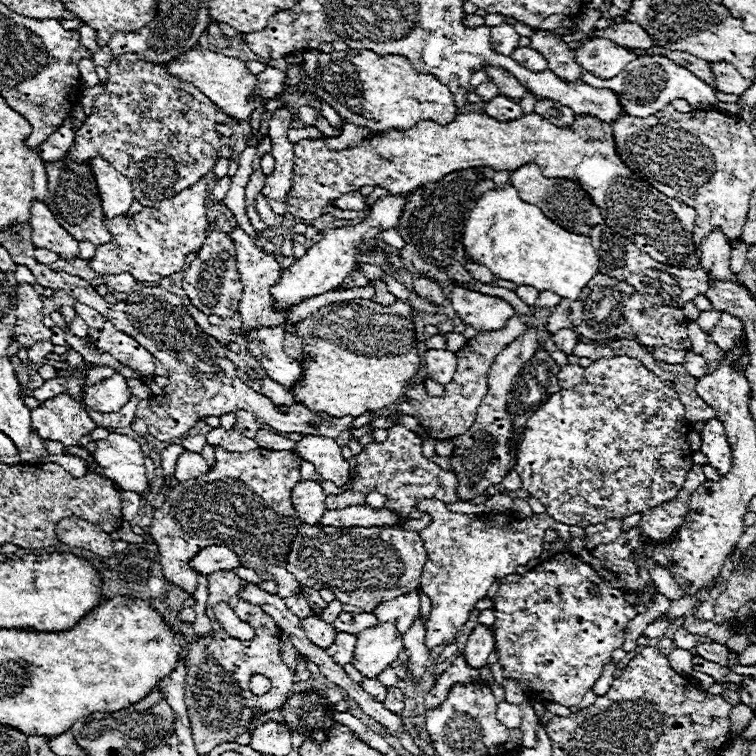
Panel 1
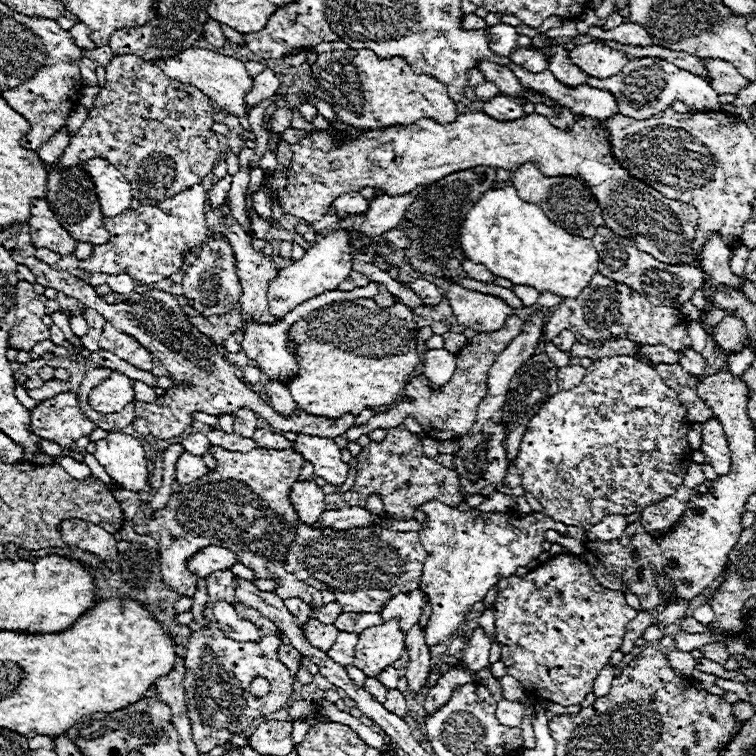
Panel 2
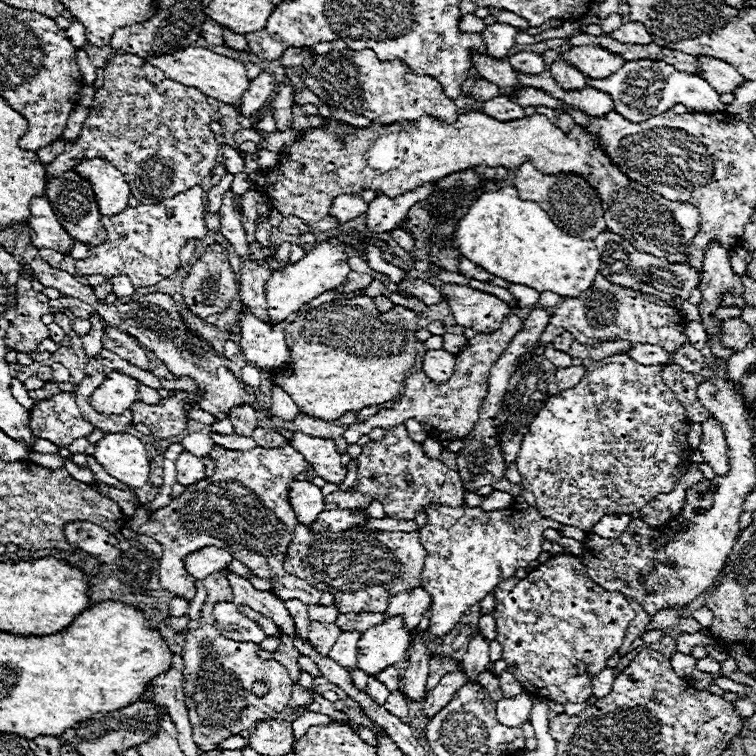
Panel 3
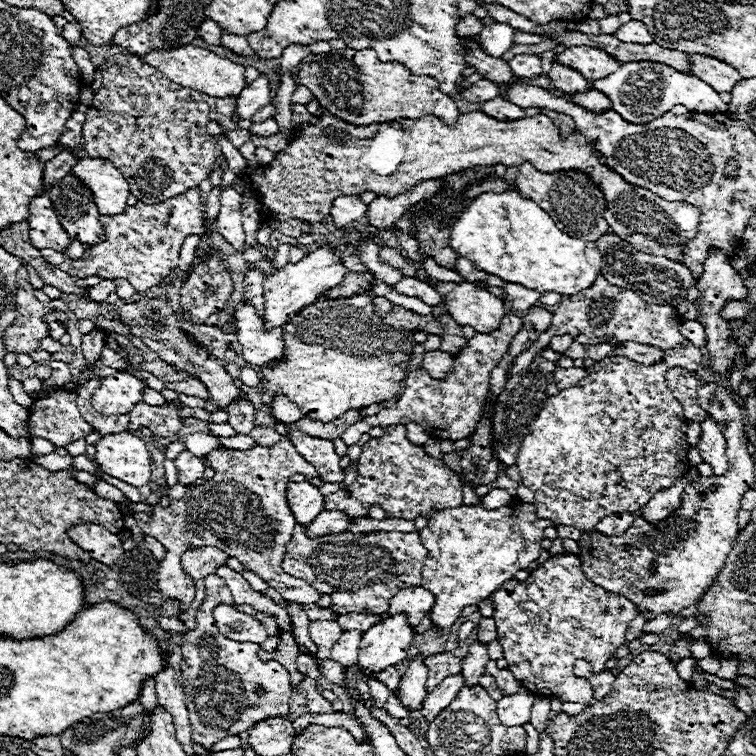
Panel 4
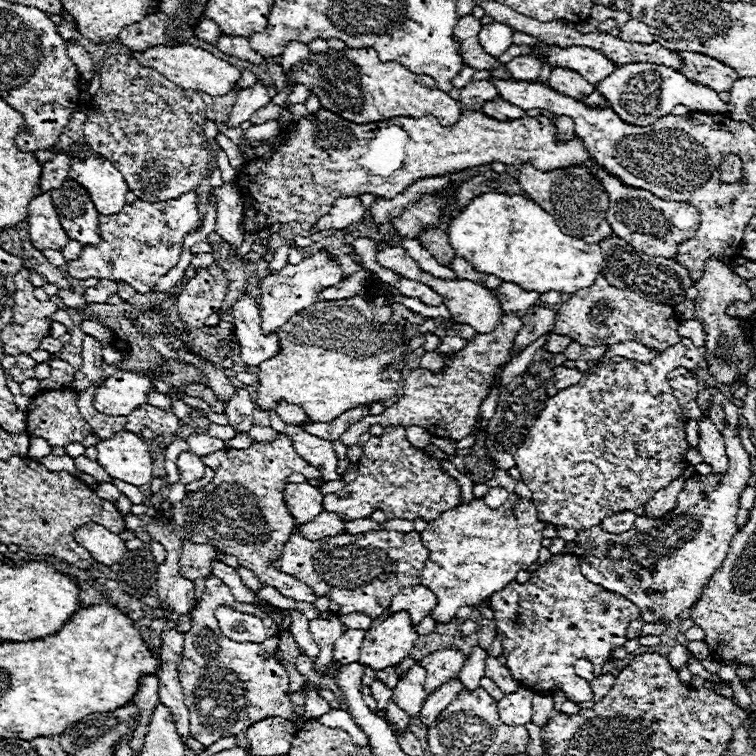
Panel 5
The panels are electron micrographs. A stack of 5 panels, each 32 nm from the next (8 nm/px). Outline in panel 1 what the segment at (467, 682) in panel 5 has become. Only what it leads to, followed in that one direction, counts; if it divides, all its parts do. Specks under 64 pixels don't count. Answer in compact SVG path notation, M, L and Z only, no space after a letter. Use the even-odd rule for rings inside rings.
M478 624L466 642L464 658L472 668L484 668L488 652L492 652L492 648L494 648L494 634L486 630L482 624Z

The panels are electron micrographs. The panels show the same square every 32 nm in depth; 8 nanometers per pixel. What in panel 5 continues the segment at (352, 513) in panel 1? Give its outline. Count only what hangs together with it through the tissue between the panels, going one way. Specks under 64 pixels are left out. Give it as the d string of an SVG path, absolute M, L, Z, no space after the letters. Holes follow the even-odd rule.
M322 512L322 514L318 514L318 518L314 518L314 522L296 524L296 528L304 538L320 540L326 536L336 536L340 530L344 530L344 522L342 522L342 518L338 518L338 514Z

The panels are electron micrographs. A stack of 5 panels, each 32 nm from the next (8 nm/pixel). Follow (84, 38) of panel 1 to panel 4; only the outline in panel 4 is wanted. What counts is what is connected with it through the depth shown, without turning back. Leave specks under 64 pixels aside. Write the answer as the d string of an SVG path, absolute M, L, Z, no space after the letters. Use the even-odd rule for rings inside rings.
M68 22L66 26L62 26L60 28L60 32L62 32L62 36L66 38L66 40L70 40L70 44L78 44L80 42L80 26L76 26L76 22L72 24L72 22Z

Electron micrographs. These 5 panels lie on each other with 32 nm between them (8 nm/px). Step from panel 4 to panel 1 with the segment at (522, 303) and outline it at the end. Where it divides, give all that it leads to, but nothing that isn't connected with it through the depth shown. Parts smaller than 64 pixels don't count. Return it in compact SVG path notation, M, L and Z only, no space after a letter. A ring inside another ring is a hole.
M518 286L518 288L516 288L516 294L518 294L518 298L522 298L524 304L534 306L536 300L538 300L538 294L540 294L540 292L534 290L532 286Z

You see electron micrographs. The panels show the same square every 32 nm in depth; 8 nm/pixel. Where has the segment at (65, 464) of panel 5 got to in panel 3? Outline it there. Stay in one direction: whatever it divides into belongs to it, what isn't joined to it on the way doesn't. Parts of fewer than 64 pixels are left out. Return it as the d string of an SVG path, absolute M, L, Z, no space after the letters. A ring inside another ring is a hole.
M31 452L28 459L30 462L32 461L40 466L55 469L64 467L66 458L61 457L58 454L40 454L37 452Z

